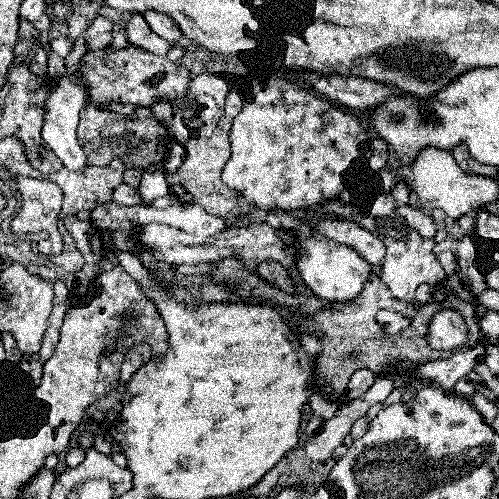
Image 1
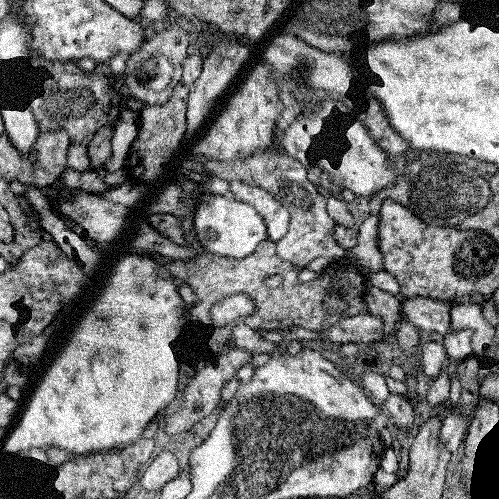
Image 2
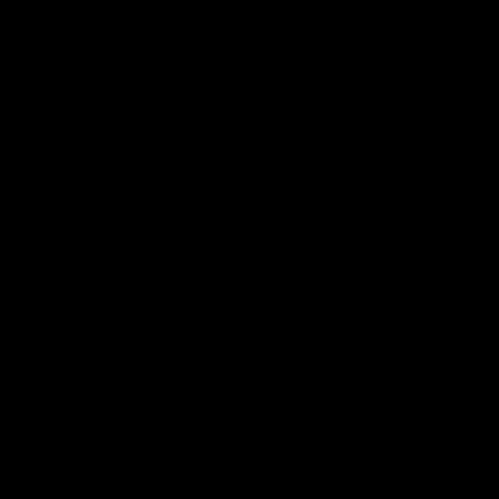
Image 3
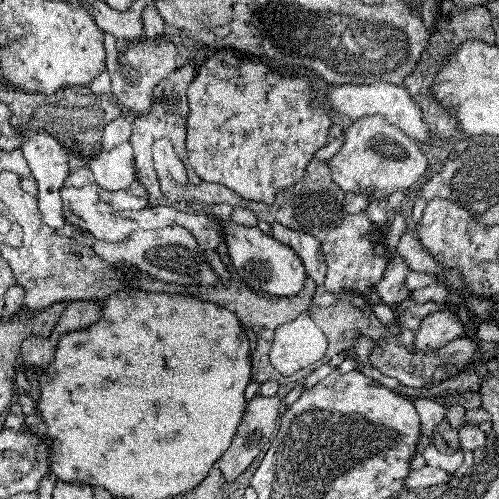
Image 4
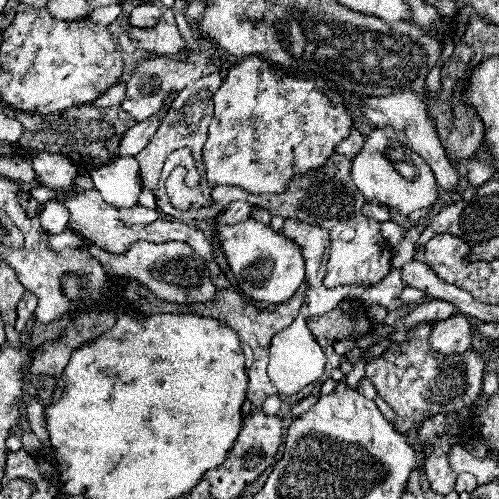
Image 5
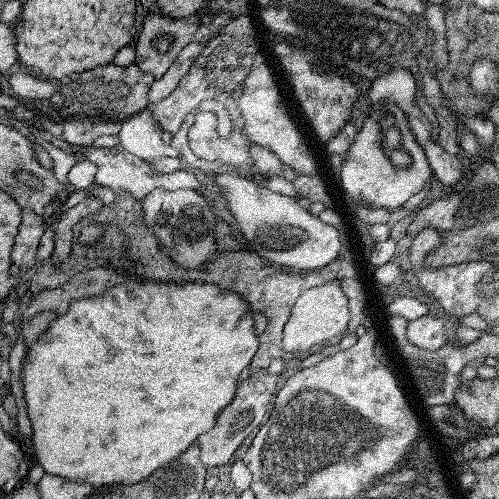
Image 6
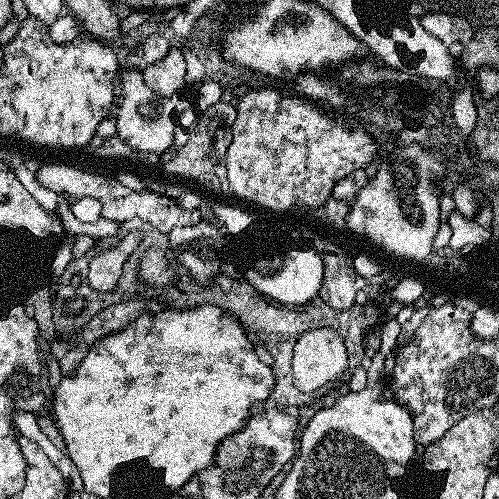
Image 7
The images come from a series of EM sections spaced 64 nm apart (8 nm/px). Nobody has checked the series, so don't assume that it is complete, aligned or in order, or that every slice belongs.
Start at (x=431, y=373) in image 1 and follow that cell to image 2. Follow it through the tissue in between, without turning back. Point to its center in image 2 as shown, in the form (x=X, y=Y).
(x=362, y=330)

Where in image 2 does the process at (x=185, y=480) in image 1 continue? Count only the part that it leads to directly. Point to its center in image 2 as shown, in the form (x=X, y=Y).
(x=95, y=340)

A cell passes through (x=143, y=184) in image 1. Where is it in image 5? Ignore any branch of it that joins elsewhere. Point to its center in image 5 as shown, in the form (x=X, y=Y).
(x=139, y=135)

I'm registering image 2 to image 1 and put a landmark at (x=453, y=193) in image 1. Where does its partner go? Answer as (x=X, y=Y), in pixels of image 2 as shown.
(x=363, y=170)

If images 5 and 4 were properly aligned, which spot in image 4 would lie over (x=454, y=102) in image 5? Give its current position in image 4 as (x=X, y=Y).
(x=434, y=82)

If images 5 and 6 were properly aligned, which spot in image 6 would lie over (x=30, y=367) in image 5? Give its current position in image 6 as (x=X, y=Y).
(x=25, y=313)

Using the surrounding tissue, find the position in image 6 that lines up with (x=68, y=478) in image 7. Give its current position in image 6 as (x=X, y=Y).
(x=24, y=459)

